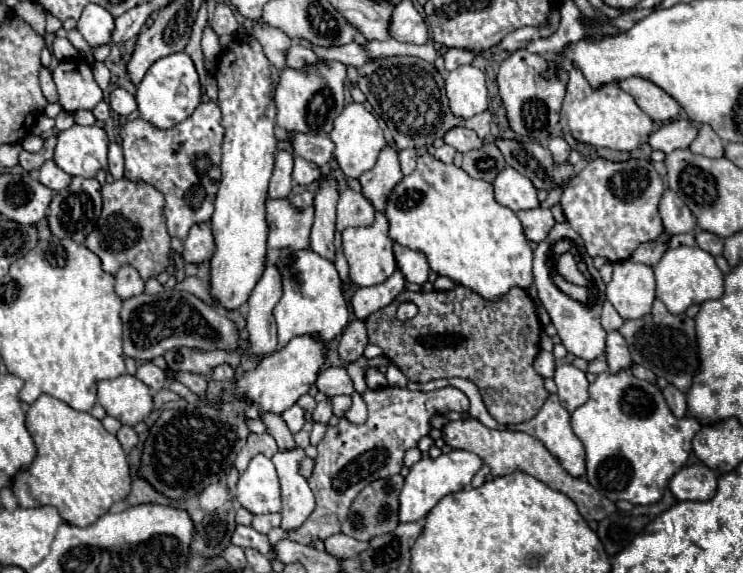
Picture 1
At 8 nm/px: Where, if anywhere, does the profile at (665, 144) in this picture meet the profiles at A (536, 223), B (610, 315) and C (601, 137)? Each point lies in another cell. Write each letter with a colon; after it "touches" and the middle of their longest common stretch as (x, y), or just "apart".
A: apart
B: apart
C: touches (649, 134)

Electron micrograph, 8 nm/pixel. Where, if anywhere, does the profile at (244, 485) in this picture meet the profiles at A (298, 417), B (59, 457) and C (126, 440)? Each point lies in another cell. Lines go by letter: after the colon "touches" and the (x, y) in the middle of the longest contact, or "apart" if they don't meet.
A: apart
B: apart
C: apart

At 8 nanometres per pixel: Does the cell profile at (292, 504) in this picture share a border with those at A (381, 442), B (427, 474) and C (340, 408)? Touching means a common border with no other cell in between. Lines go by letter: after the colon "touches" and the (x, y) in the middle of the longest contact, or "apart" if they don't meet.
A: touches (312, 511)
B: apart
C: apart

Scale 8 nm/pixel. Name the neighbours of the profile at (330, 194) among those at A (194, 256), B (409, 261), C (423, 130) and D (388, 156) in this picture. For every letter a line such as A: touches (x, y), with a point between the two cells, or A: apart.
A: apart
B: apart
C: apart
D: apart

